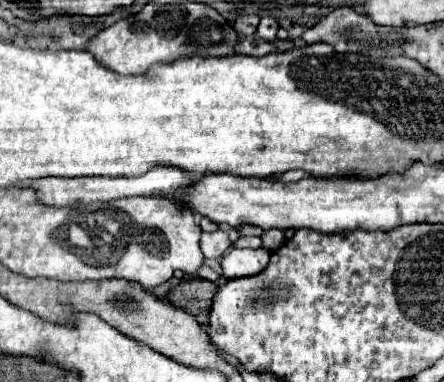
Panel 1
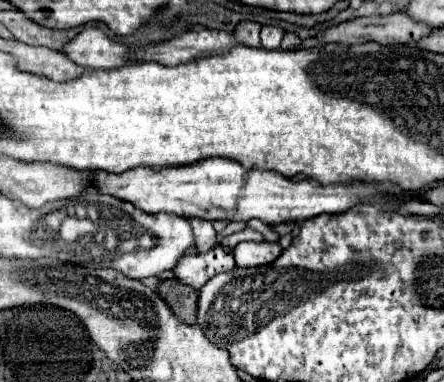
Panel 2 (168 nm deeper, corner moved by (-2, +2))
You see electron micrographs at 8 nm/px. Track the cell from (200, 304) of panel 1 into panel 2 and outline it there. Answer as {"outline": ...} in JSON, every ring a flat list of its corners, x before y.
{"outline":[[162,280,156,288,158,296,170,306,170,310,186,324,196,324,196,300,198,292,176,280]]}

